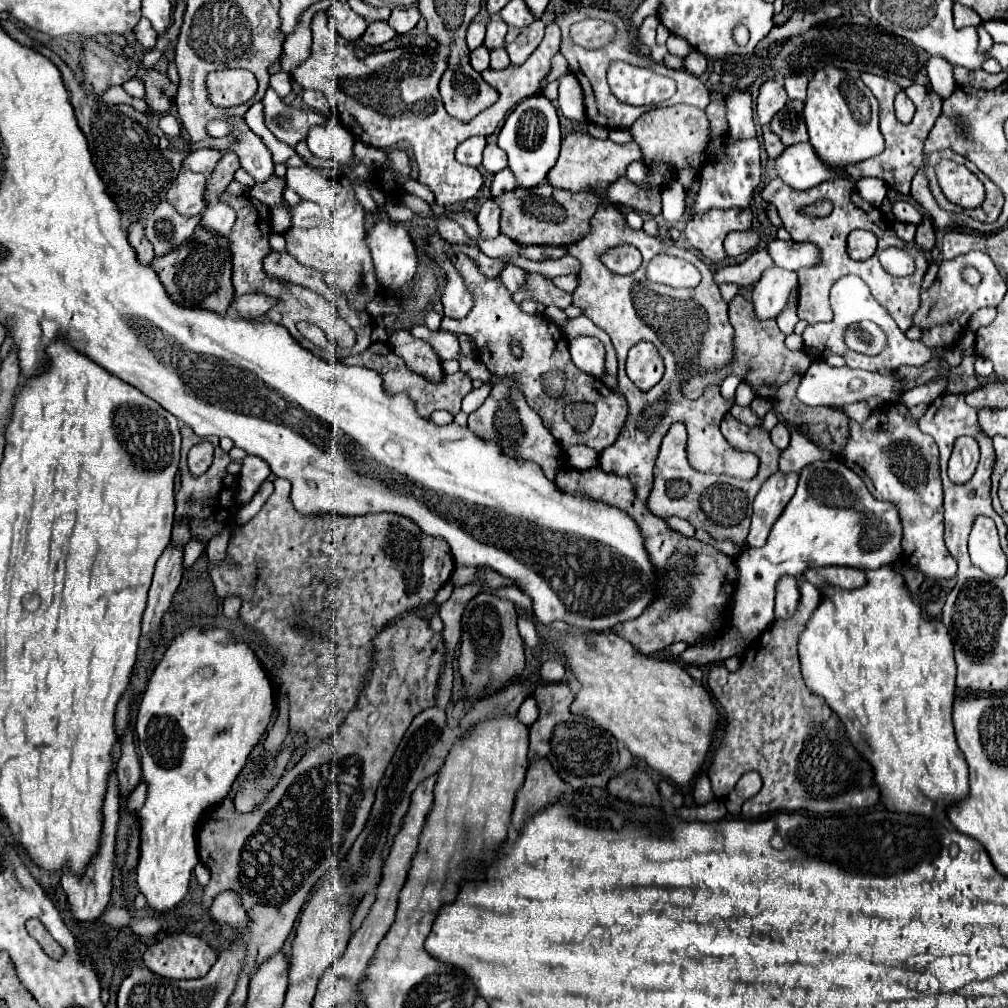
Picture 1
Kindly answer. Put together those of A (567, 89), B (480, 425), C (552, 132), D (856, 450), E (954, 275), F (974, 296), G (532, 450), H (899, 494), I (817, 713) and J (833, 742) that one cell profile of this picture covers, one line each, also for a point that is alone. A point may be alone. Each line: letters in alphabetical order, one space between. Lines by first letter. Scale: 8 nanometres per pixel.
A
B G
C
D H
E F
I J

